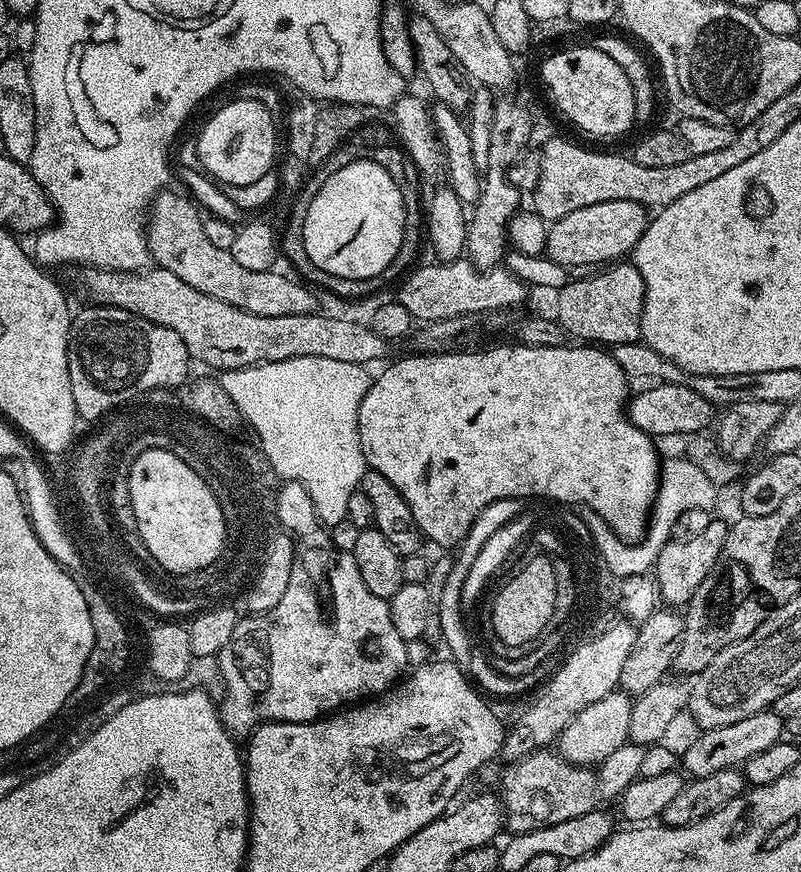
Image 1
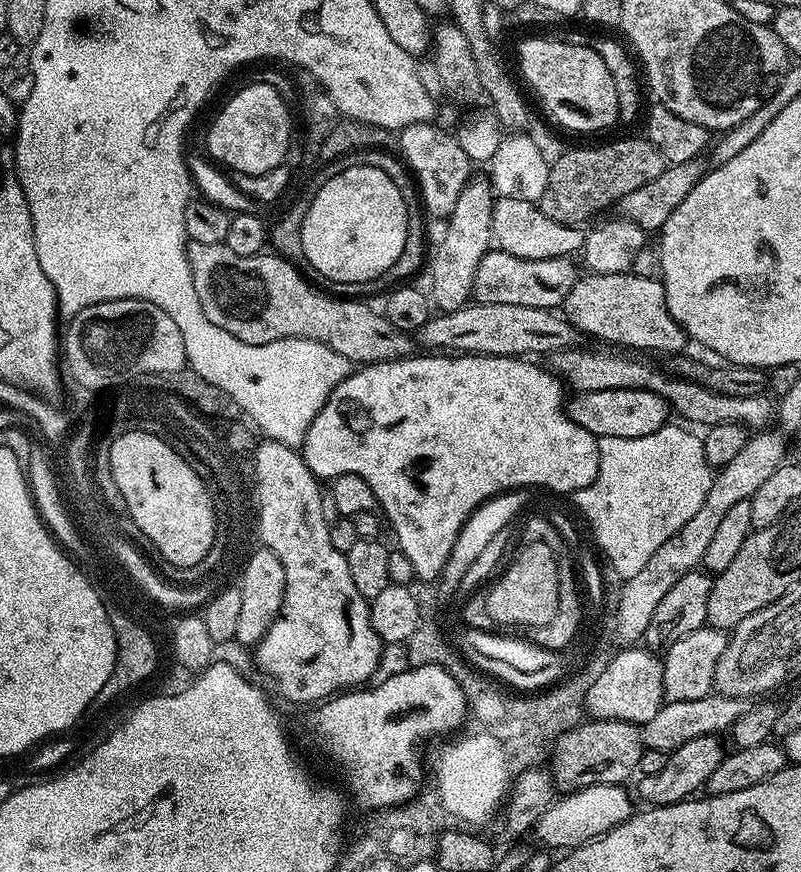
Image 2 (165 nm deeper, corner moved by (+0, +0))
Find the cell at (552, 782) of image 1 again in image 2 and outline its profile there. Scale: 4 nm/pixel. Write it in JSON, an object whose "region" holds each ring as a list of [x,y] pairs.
{"region":[[[593,720],[581,722],[575,728],[566,730],[551,745],[553,781],[561,793],[577,792],[579,788],[595,784],[624,784],[640,767],[640,755],[644,753],[644,734],[641,725],[625,720]]]}

